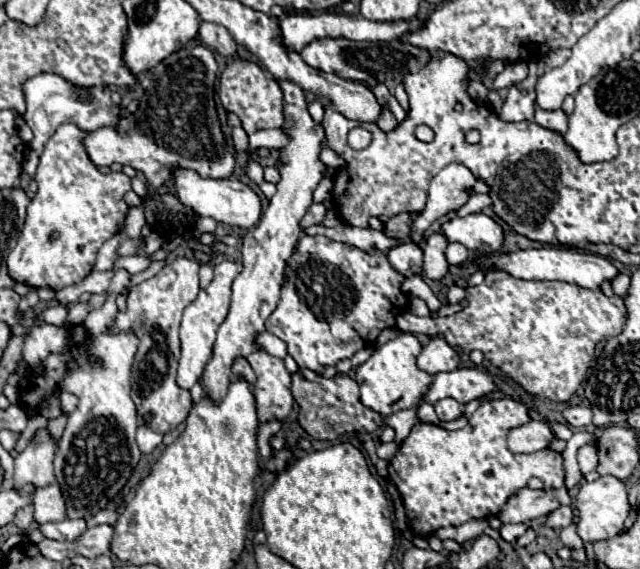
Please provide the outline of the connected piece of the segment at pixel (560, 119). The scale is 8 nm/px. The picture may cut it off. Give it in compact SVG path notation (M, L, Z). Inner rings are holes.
M541 108L535 110L535 122L547 130L559 132L561 136L567 132L567 116L563 110L553 110L553 112L545 112Z

